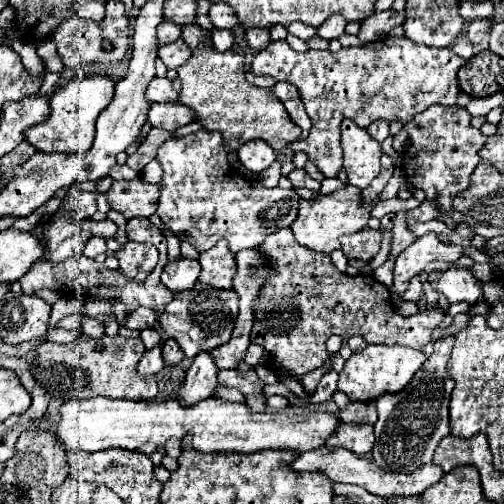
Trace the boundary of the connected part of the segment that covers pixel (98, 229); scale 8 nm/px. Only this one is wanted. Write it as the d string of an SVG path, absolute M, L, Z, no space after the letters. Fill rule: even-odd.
M84 220L82 228L86 228L86 232L92 232L94 236L100 236L104 240L110 240L110 238L116 238L116 232L118 232L118 226L110 220L102 220L102 222L94 222L94 220Z

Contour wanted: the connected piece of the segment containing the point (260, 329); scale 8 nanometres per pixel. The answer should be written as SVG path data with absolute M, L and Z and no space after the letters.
M280 228L274 234L270 234L264 240L264 244L260 246L260 250L270 258L274 272L262 286L262 294L260 294L258 302L254 304L256 322L254 322L254 330L252 330L252 342L266 350L266 354L268 354L266 366L272 372L276 372L276 376L286 376L286 374L302 376L310 370L320 368L324 364L324 360L328 358L326 340L332 334L362 336L362 338L366 338L368 344L388 344L388 346L402 344L402 346L420 350L424 344L430 342L432 330L444 320L444 314L438 310L424 310L410 318L396 314L392 308L392 300L388 296L388 288L384 284L380 284L378 280L374 280L370 276L362 276L362 274L348 276L348 274L338 272L328 254L312 252L310 248L300 246L294 240L290 228Z

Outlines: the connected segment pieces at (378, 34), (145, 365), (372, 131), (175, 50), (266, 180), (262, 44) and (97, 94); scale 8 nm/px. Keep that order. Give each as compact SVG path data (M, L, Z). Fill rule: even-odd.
M392 10L374 12L374 16L370 16L368 20L362 20L360 32L358 32L358 40L362 44L384 40L390 34L390 30L396 24L402 24L402 22L404 22L404 14L396 14Z
M160 346L148 350L148 352L142 356L140 364L138 364L140 376L156 376L162 368L164 368L164 362L162 362L162 348L160 348Z
M374 120L366 130L368 130L368 134L374 138L374 140L378 140L378 142L384 142L388 136L390 136L390 132L388 132L388 126L390 126L390 122L386 120Z
M176 40L170 44L164 44L158 48L158 58L168 66L168 68L178 68L190 58L190 50L184 44L184 40Z
M276 160L270 168L266 168L264 172L260 172L258 174L258 178L260 178L260 182L264 184L264 186L278 186L278 180L280 180L280 168L282 168L282 164Z
M266 28L246 30L246 44L254 50L264 50L270 44L270 30L266 30Z
M84 76L74 78L64 86L58 86L54 94L50 96L50 118L46 122L40 122L24 132L26 142L30 142L36 150L52 154L84 154L92 146L94 140L94 122L98 114L110 104L114 92L114 82L110 76Z

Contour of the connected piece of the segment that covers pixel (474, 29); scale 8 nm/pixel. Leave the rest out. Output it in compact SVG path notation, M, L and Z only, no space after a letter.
M472 20L470 22L470 28L466 32L468 42L470 44L478 44L484 38L484 32L488 30L488 26L490 26L490 22L486 22L486 20Z

